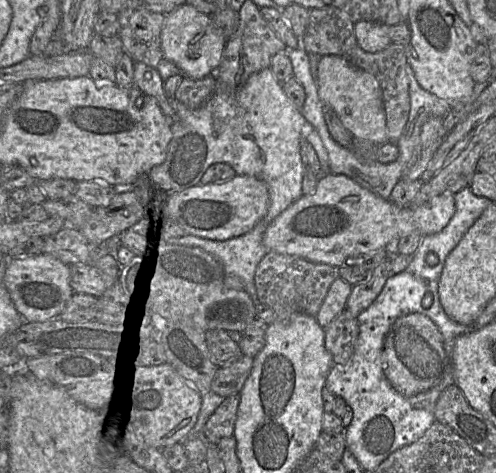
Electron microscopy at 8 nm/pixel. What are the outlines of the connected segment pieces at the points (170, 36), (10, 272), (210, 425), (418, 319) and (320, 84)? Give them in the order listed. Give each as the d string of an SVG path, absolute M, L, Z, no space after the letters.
M183 4L165 15L161 31L163 58L174 63L184 77L194 80L215 75L219 67L227 37L211 18L190 4Z
M45 253L9 258L3 283L25 322L43 322L57 318L74 293L70 285L69 265Z
M240 392L226 397L217 407L203 428L206 442L217 444L222 438L233 436L239 403Z
M411 313L398 317L386 334L383 347L383 371L392 387L406 397L437 385L450 364L444 338L437 325L426 315Z
M325 55L317 65L317 89L321 102L332 109L353 138L380 146L388 142L382 90L377 78L339 55Z

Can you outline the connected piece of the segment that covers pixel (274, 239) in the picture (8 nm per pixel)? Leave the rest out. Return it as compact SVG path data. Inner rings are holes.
M327 174L316 190L302 197L272 221L264 235L269 252L303 257L314 263L341 267L349 260L381 248L393 248L402 236L420 232L424 236L440 232L455 213L454 195L445 192L422 205L399 207L338 174Z

